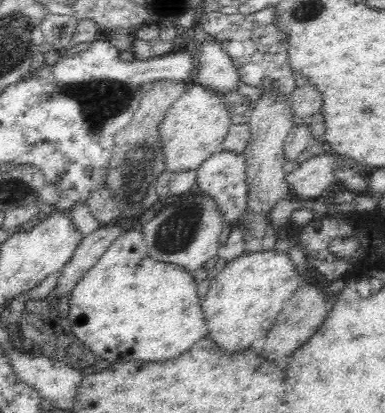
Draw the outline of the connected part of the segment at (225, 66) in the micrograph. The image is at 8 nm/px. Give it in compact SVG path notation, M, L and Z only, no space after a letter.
M207 36L196 65L197 75L192 82L209 87L209 90L222 97L238 90L240 77L237 68L219 40Z

